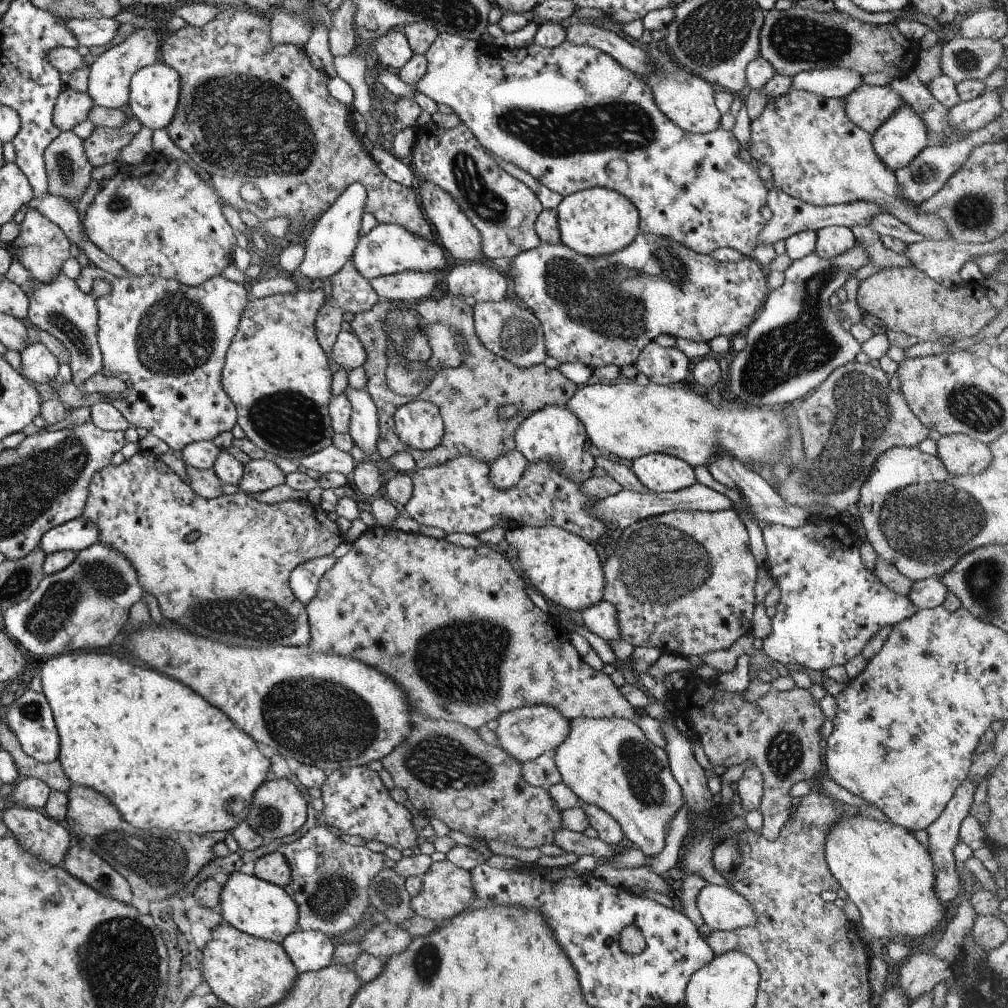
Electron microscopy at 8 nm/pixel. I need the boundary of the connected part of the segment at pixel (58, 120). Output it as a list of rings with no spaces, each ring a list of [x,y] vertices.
[[[64,88],[55,98],[53,106],[52,121],[60,130],[71,131],[72,128],[87,119],[87,114],[93,106],[93,100],[87,92],[77,92]]]

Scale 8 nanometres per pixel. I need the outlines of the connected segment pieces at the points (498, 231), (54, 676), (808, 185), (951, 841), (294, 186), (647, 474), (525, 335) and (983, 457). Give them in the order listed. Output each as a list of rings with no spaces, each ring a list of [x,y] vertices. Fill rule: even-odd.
[[[463,123],[454,128],[441,128],[429,126],[429,128],[414,128],[414,143],[411,156],[408,160],[415,167],[415,175],[423,180],[439,186],[445,190],[461,208],[461,212],[469,219],[469,222],[477,229],[481,243],[481,252],[486,261],[495,258],[511,259],[521,252],[531,250],[539,246],[539,237],[535,234],[533,225],[542,206],[532,190],[529,190],[523,182],[507,174],[497,166],[497,162],[485,154],[483,146],[477,142],[477,138],[471,134],[471,130]]]
[[[96,650],[88,652],[76,652],[60,654],[57,658],[47,659],[40,669],[40,681],[43,696],[52,712],[57,734],[59,735],[59,750],[57,760],[61,770],[69,778],[73,785],[84,786],[95,790],[111,802],[121,815],[121,818],[137,828],[137,830],[172,830],[180,833],[206,834],[215,831],[227,832],[232,829],[239,820],[246,816],[249,802],[253,798],[253,792],[261,782],[267,778],[269,759],[265,758],[257,749],[257,744],[242,730],[239,730],[220,710],[205,702],[201,696],[188,686],[181,684],[171,677],[157,674],[157,670],[140,668],[111,654],[99,654]]]
[[[790,89],[789,92],[777,97],[776,100],[765,104],[753,122],[750,122],[749,136],[750,145],[748,152],[751,155],[754,166],[766,165],[771,176],[769,183],[777,190],[810,204],[811,206],[840,205],[852,202],[873,202],[881,206],[883,210],[905,224],[907,228],[921,234],[923,239],[947,240],[951,239],[949,230],[941,218],[937,218],[931,212],[921,212],[918,206],[907,204],[897,188],[894,172],[891,172],[879,157],[874,153],[871,146],[871,135],[865,130],[857,128],[849,118],[845,116],[845,102],[842,98],[820,97],[810,92]]]
[[[969,778],[963,779],[961,786],[953,792],[951,800],[945,805],[943,812],[939,814],[939,818],[934,820],[926,828],[928,836],[928,853],[931,857],[931,862],[933,862],[933,874],[935,874],[935,880],[933,880],[933,892],[935,892],[935,896],[939,898],[941,904],[951,902],[951,900],[958,900],[960,897],[960,879],[958,871],[956,871],[955,868],[956,861],[953,859],[952,852],[953,846],[959,841],[958,830],[961,821],[969,812],[975,787],[975,782],[973,782],[973,780],[969,780]]]
[[[226,7],[220,13],[215,15],[213,20],[205,22],[205,26],[194,27],[191,25],[185,25],[182,28],[169,32],[165,37],[162,37],[159,52],[161,52],[161,58],[163,62],[177,71],[180,80],[179,96],[175,114],[171,122],[166,126],[167,136],[171,139],[171,142],[183,150],[201,170],[205,170],[209,174],[210,183],[213,184],[216,193],[220,196],[222,202],[229,204],[235,208],[235,212],[251,212],[259,221],[269,220],[269,218],[287,218],[289,220],[289,226],[287,230],[291,234],[297,234],[306,224],[309,224],[311,220],[315,220],[318,216],[327,210],[329,206],[333,204],[337,197],[351,184],[359,183],[364,186],[365,192],[367,192],[367,198],[365,198],[365,213],[371,214],[378,224],[397,224],[402,226],[407,232],[411,234],[417,234],[419,238],[423,240],[432,240],[431,228],[425,221],[422,208],[419,206],[417,200],[417,191],[415,188],[406,187],[402,184],[392,181],[387,178],[379,168],[377,164],[373,162],[373,159],[369,156],[369,153],[363,148],[363,144],[359,142],[359,138],[355,136],[353,132],[353,124],[351,124],[351,114],[349,114],[349,108],[347,105],[339,103],[335,98],[329,95],[327,92],[327,76],[317,70],[309,58],[305,56],[303,47],[297,48],[293,44],[274,44],[270,40],[268,16],[260,15],[255,11],[245,8],[233,8]],[[244,184],[252,184],[253,188],[256,188],[260,192],[261,200],[263,204],[266,204],[265,208],[260,208],[253,202],[246,202],[239,195],[239,188]]]
[[[645,454],[632,460],[630,469],[652,493],[677,491],[696,482],[693,468],[681,458],[669,454]]]
[[[516,299],[475,302],[472,307],[473,332],[489,352],[521,368],[542,364],[547,354],[543,348],[541,325],[533,313]]]
[[[964,434],[941,435],[935,444],[937,458],[953,476],[979,474],[991,462],[988,445]]]

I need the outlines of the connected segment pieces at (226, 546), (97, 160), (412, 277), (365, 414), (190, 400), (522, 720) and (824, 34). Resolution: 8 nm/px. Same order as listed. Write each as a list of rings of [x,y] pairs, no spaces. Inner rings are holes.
[[[138,450],[129,459],[125,459],[119,465],[109,464],[97,471],[92,477],[88,487],[85,506],[81,512],[81,518],[93,522],[97,526],[97,541],[103,546],[109,546],[127,558],[135,574],[137,574],[137,584],[145,593],[155,597],[159,612],[167,618],[183,626],[181,630],[189,630],[197,636],[219,640],[225,644],[235,644],[235,646],[265,646],[265,644],[285,644],[285,646],[307,645],[309,642],[309,627],[305,607],[302,605],[291,592],[288,586],[289,572],[298,564],[309,559],[324,557],[330,555],[339,543],[345,541],[345,537],[339,531],[333,517],[322,511],[318,506],[312,505],[305,501],[286,500],[275,504],[264,504],[247,496],[243,492],[232,494],[221,494],[212,499],[205,499],[197,496],[191,487],[185,482],[181,482],[179,476],[173,473],[167,465],[157,460],[155,454],[151,451]]]
[[[127,105],[119,106],[119,110],[125,114],[125,122],[121,126],[94,127],[91,134],[82,140],[85,158],[92,168],[115,163],[120,150],[130,143],[142,127],[142,124],[130,114]]]
[[[403,271],[369,280],[373,292],[385,301],[425,299],[435,286],[434,272]]]
[[[346,386],[343,394],[350,402],[349,436],[359,450],[370,455],[379,438],[376,406],[366,389],[355,390]]]
[[[90,263],[87,265],[87,268],[80,270],[75,282],[77,282],[77,288],[79,288],[81,292],[90,294],[92,283],[95,279],[103,280],[110,286],[109,293],[95,299],[95,306],[97,306],[97,342],[101,352],[102,372],[109,370],[111,377],[119,377],[127,383],[126,391],[119,396],[110,396],[109,404],[116,407],[131,427],[145,428],[149,434],[153,434],[155,438],[159,438],[159,440],[165,442],[168,448],[171,448],[171,450],[174,450],[176,453],[188,444],[197,441],[211,441],[219,432],[225,432],[225,430],[230,431],[236,422],[236,410],[233,402],[229,400],[229,396],[223,392],[220,376],[225,351],[231,342],[231,338],[233,338],[233,334],[235,334],[237,324],[248,301],[247,292],[243,284],[231,282],[231,280],[227,280],[227,278],[219,274],[213,276],[213,278],[209,278],[209,280],[205,280],[205,282],[201,282],[199,286],[185,286],[185,284],[161,277],[134,277],[131,275],[116,277]]]
[[[543,704],[524,706],[501,713],[496,721],[497,727],[494,734],[497,738],[497,747],[520,763],[533,760],[543,753],[551,753],[565,740],[565,736],[569,732],[567,717],[557,712],[555,708],[543,706]]]
[[[799,6],[784,11],[771,9],[764,11],[764,19],[758,32],[757,43],[760,57],[769,62],[780,75],[793,76],[798,72],[809,69],[823,69],[829,67],[847,68],[863,75],[868,72],[881,72],[892,79],[905,78],[914,68],[916,55],[920,52],[918,41],[901,36],[894,24],[870,25],[849,17],[847,13],[821,13]]]

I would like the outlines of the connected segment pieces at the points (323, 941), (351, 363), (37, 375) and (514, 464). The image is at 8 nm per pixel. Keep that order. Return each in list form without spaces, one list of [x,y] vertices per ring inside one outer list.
[[[293,931],[283,938],[281,948],[287,953],[289,962],[294,964],[297,974],[315,972],[331,963],[333,944],[330,938],[319,931]]]
[[[339,331],[329,354],[331,362],[335,362],[335,367],[348,372],[350,369],[362,366],[365,357],[363,345],[356,336],[352,332]]]
[[[31,343],[19,353],[20,375],[35,384],[50,384],[57,374],[58,364],[55,356],[41,343]]]
[[[509,450],[507,454],[502,454],[497,460],[488,464],[489,482],[497,490],[509,490],[519,482],[527,463],[517,450]]]

